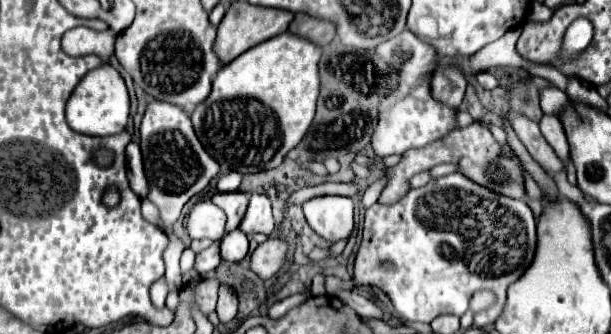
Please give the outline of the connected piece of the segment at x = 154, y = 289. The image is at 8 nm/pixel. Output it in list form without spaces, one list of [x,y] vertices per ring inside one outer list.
[[[161,278],[159,282],[155,282],[151,286],[151,300],[153,300],[155,308],[163,308],[165,306],[165,296],[167,296],[167,284],[165,284],[165,278]]]

